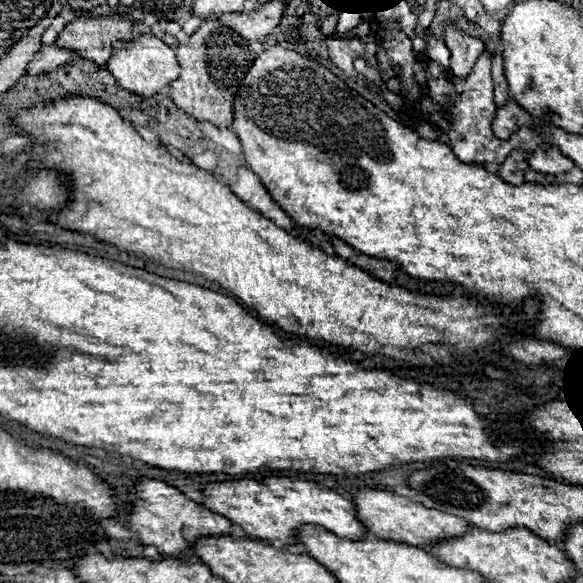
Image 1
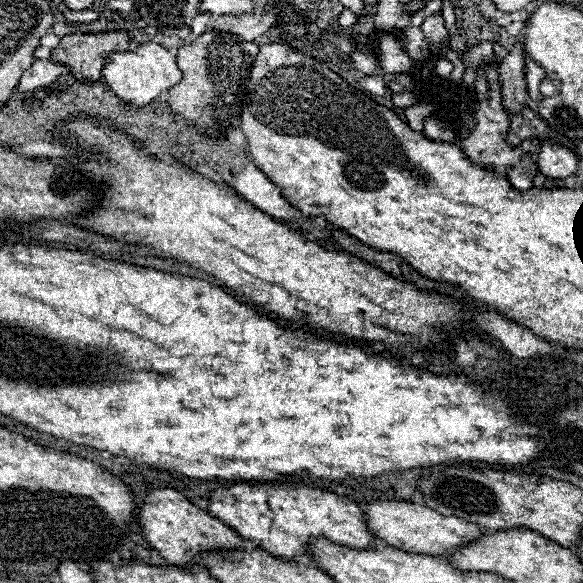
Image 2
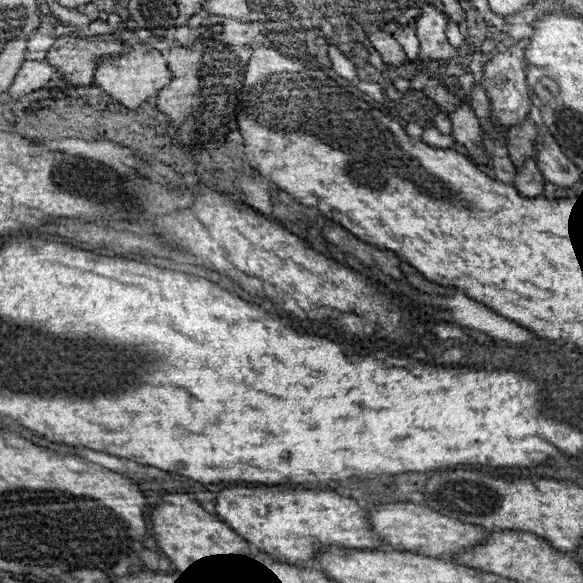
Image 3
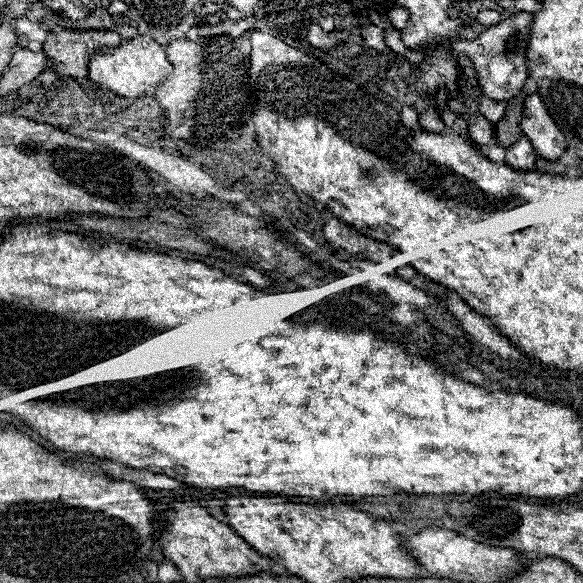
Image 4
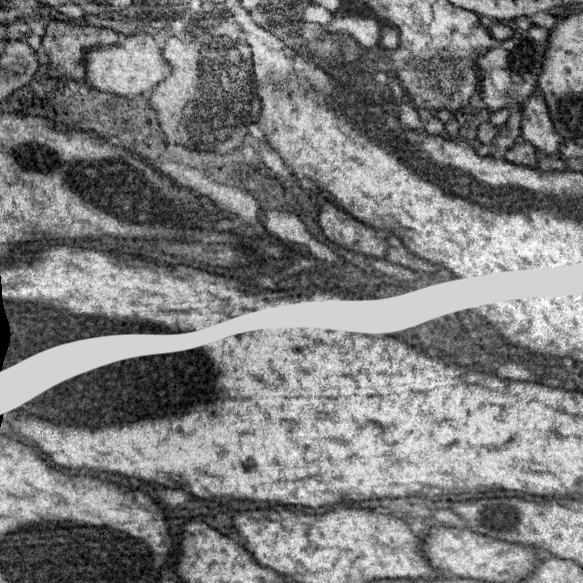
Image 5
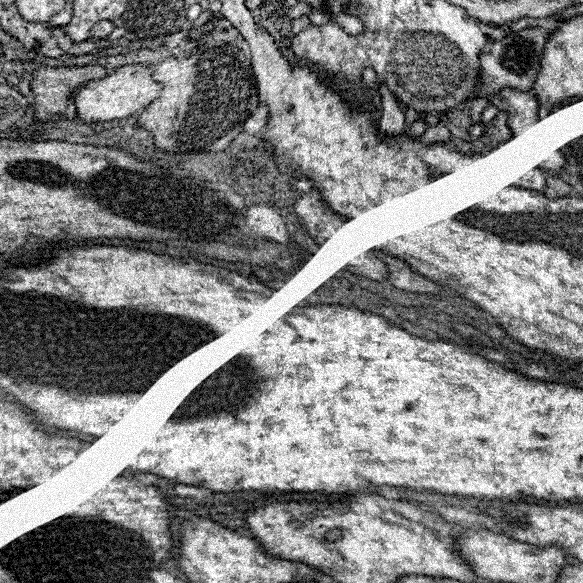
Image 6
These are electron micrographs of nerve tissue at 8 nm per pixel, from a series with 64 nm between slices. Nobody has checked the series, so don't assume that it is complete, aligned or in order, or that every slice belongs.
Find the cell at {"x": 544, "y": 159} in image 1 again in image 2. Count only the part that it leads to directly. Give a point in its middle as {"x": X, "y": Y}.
{"x": 556, "y": 162}

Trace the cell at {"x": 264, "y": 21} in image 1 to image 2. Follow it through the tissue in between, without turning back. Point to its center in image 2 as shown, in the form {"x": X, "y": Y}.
{"x": 250, "y": 27}

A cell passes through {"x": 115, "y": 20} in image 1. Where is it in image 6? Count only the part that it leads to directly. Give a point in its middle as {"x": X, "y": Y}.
{"x": 53, "y": 86}

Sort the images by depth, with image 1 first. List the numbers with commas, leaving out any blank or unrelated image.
1, 2, 3, 4, 5, 6

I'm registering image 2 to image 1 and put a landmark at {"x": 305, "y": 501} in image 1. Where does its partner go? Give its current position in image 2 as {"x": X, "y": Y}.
{"x": 301, "y": 507}

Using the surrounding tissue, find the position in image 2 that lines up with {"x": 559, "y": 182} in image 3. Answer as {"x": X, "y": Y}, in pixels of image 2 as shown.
{"x": 554, "y": 172}

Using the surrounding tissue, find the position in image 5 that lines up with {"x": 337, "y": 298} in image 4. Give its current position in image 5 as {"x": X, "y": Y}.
{"x": 333, "y": 283}

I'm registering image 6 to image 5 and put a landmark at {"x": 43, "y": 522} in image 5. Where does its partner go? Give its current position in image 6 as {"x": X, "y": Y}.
{"x": 15, "y": 483}

